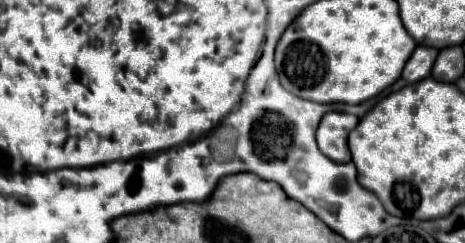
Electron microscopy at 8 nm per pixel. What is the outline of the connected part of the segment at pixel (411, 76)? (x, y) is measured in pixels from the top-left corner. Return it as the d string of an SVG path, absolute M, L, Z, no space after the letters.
M417 46L415 52L411 54L411 58L409 58L407 64L405 64L403 78L405 78L409 84L427 78L427 76L431 74L431 68L433 68L435 58L437 58L437 48Z

